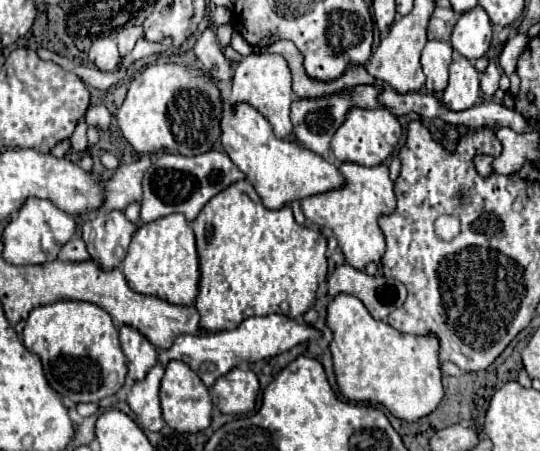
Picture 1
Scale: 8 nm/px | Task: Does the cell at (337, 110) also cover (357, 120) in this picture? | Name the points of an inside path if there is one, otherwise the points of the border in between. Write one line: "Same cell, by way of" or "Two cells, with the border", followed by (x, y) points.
Two cells, with the border (332, 159), (330, 145), (333, 136), (335, 135), (335, 132), (342, 126), (342, 123), (344, 123), (345, 118), (348, 116), (350, 109), (385, 108)

